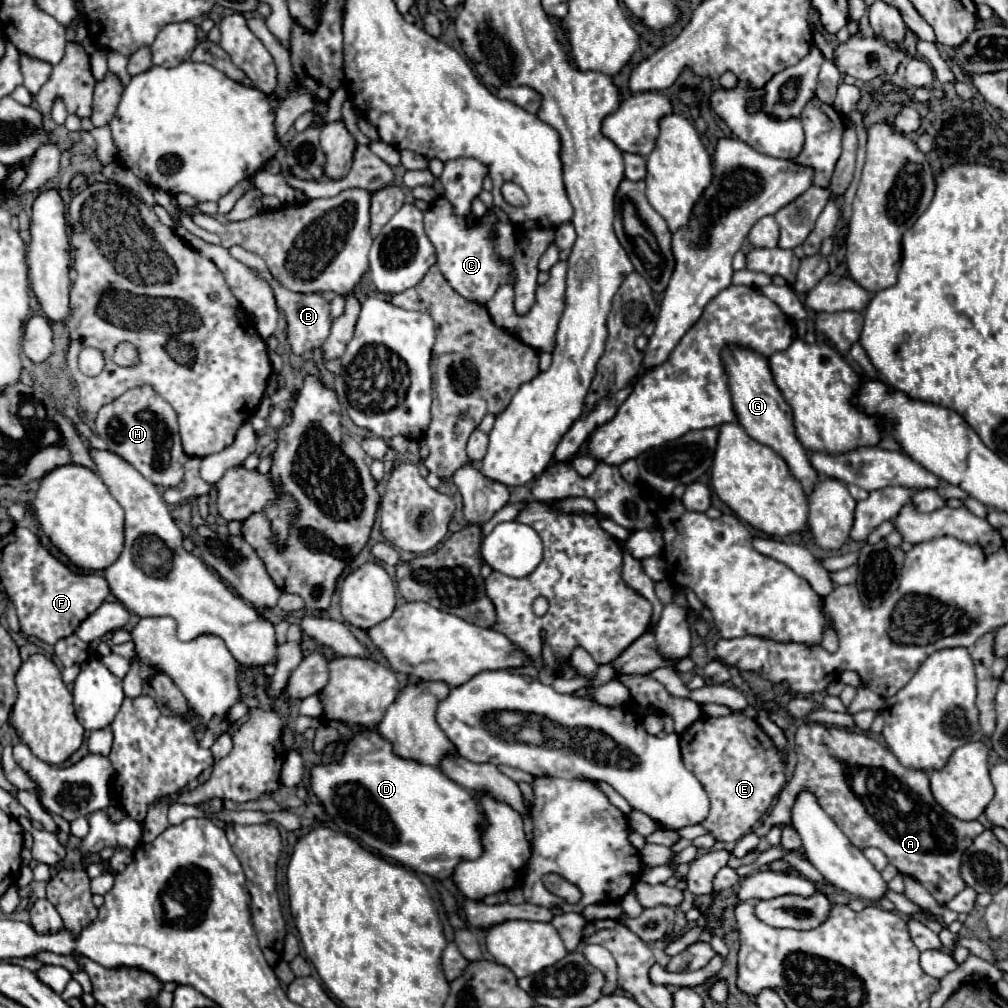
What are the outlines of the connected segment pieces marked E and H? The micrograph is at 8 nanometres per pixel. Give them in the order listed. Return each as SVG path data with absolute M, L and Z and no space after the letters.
M728 714L722 718L702 716L684 734L680 734L684 766L698 778L710 798L710 814L702 826L720 842L736 842L748 834L772 808L774 798L786 782L786 770L782 766L780 752L772 746L772 740L756 726L754 718L742 714Z
M150 384L136 386L106 404L96 416L94 430L108 444L110 452L128 460L154 486L172 488L182 482L182 466L188 456L180 444L176 412Z

